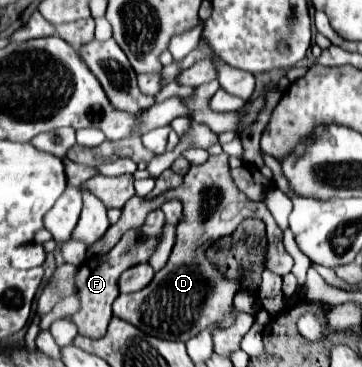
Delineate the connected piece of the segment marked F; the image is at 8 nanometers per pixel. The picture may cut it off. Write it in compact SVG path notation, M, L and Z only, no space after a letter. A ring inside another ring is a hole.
M157 208L153 212L147 214L145 222L141 228L133 228L133 230L127 230L121 240L103 256L99 258L92 258L87 260L76 270L74 274L73 290L71 290L71 296L77 296L79 298L79 304L81 304L81 310L67 316L67 320L75 322L75 326L79 328L79 334L81 336L87 336L87 338L103 338L105 332L107 332L107 324L109 320L113 318L111 314L111 304L113 300L117 298L119 294L119 286L117 286L117 280L119 276L135 266L135 264L141 264L141 262L147 262L151 258L151 252L155 252L155 248L159 246L159 238L161 238L161 232L163 232L163 226L165 226L165 216L163 212Z

